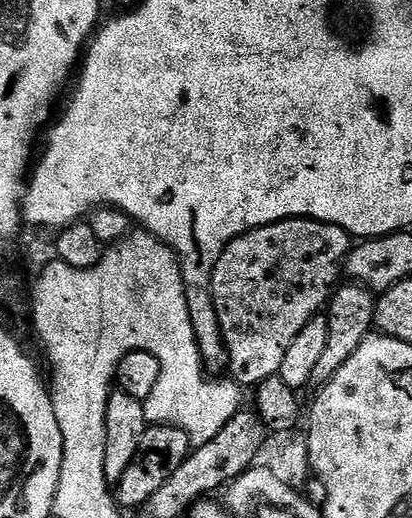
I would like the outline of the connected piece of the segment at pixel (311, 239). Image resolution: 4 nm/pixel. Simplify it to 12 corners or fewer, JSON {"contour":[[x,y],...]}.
{"contour":[[314,218],[240,234],[213,269],[227,370],[281,373],[342,281],[351,235]]}

